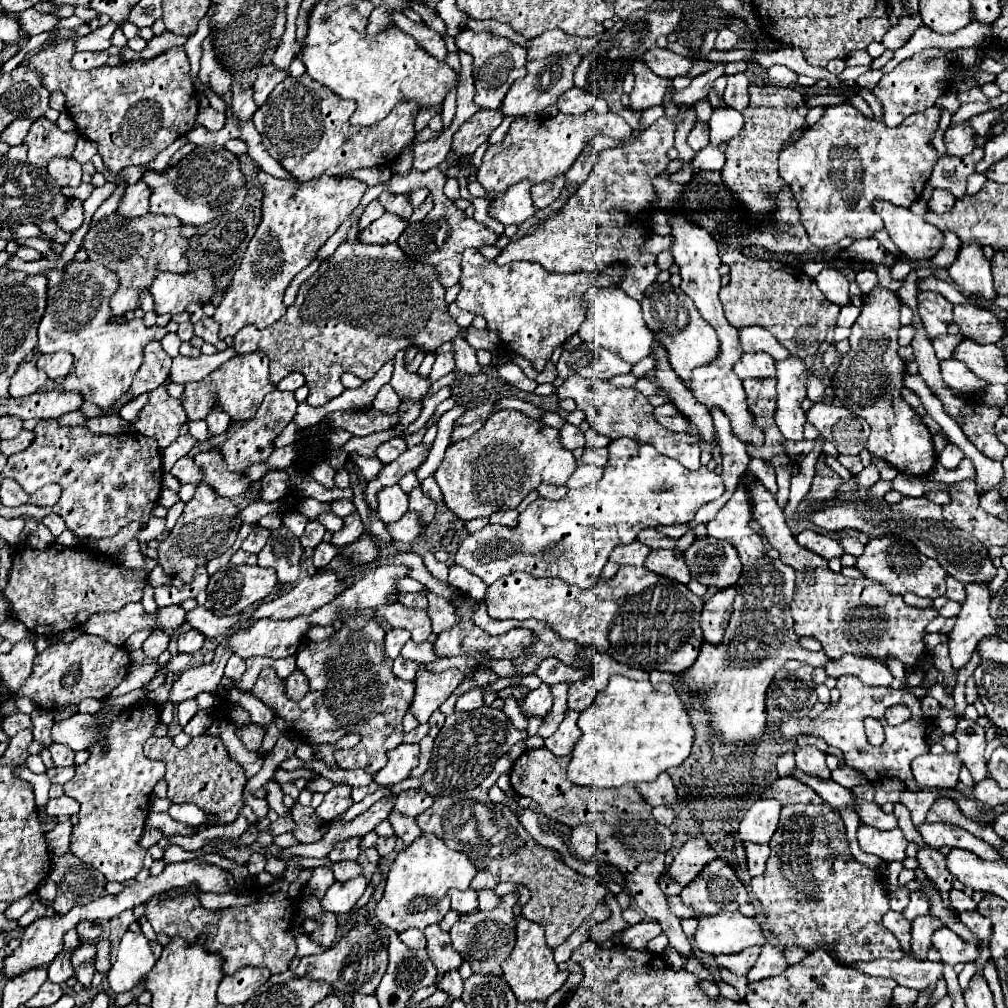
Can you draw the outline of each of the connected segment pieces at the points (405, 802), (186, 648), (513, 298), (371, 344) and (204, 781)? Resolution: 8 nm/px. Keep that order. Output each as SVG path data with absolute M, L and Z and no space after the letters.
M408 789L408 791L400 791L396 795L396 801L394 801L394 809L404 813L404 815L410 815L410 817L416 817L420 813L424 813L428 807L432 807L436 801L434 795L428 795L428 793L422 793L418 789Z
M192 629L178 637L178 651L180 653L196 653L196 651L200 651L202 645L204 645L204 637Z
M468 249L462 257L460 285L462 291L456 305L474 315L482 315L488 329L498 331L502 347L528 359L536 371L546 367L552 351L572 337L585 320L582 295L588 291L588 273L556 275L544 271L538 263L524 261L500 267L478 249Z
M360 241L342 243L336 253L326 259L318 271L302 283L296 303L288 307L286 315L266 329L246 325L234 337L234 349L244 355L252 351L264 351L270 357L270 377L272 381L282 381L290 373L302 373L310 389L308 405L322 407L330 399L344 391L340 381L342 373L352 373L360 379L372 379L380 367L394 359L394 355L410 345L418 345L424 351L436 349L456 335L464 335L452 315L448 313L448 303L444 301L444 287L436 279L416 279L416 261L408 257L396 243L392 245L366 245Z
M198 735L184 749L178 749L172 743L170 737L154 737L154 739L148 739L148 743L144 745L144 755L150 757L150 759L156 759L156 761L162 761L166 765L166 775L164 777L168 781L168 799L172 803L194 803L200 809L204 809L208 815L214 815L216 823L206 823L208 827L210 825L228 825L228 823L236 821L240 809L244 807L242 791L244 791L244 785L246 785L246 775L244 775L244 769L238 763L230 761L228 751L218 737Z

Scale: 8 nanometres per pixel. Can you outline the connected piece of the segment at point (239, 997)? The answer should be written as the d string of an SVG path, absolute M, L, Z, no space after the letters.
M244 967L232 975L226 975L218 987L218 1001L222 1005L244 1003L270 979L270 971L264 967Z

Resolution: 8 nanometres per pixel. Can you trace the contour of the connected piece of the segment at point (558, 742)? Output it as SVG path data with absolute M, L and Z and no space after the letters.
M566 711L566 717L564 717L564 721L560 723L558 731L556 731L552 737L544 739L544 747L550 749L550 751L552 751L554 755L558 755L558 757L570 755L572 749L574 749L574 745L576 745L576 741L578 741L580 735L582 735L582 731L580 731L578 725L576 725L578 715L580 715L580 713L576 713L576 711Z

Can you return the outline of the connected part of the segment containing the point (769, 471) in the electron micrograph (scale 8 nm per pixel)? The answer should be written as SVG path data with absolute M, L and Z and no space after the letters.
M751 458L748 464L748 471L755 475L774 496L776 495L778 486L774 467L771 463L766 463L757 458Z

